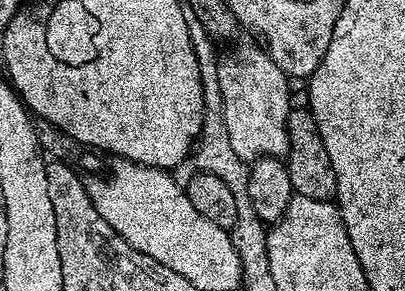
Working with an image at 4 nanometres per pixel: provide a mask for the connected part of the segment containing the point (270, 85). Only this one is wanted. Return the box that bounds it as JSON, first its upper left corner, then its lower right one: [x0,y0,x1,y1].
[217,41,291,163]

